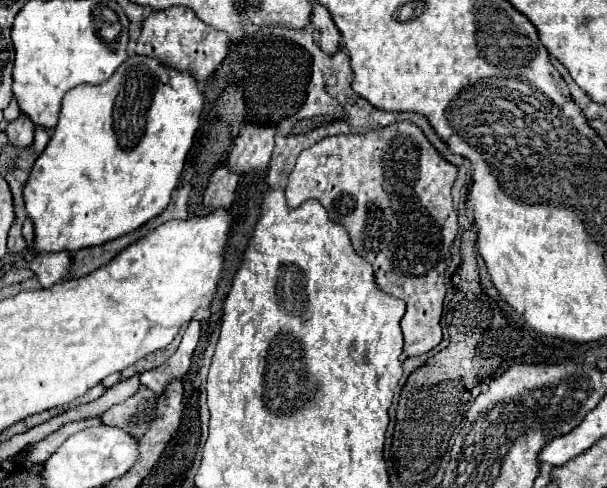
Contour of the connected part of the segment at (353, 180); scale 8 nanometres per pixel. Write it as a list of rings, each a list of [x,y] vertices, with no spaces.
[[[400,122],[364,134],[340,134],[324,138],[312,148],[300,152],[296,166],[288,176],[288,206],[298,208],[310,198],[318,200],[326,208],[330,220],[346,228],[352,248],[372,264],[376,286],[388,296],[402,298],[406,302],[402,334],[404,356],[410,358],[430,352],[442,340],[440,316],[446,296],[444,270],[450,244],[458,232],[458,218],[450,196],[456,174],[458,170],[438,154],[418,126],[412,122]]]

